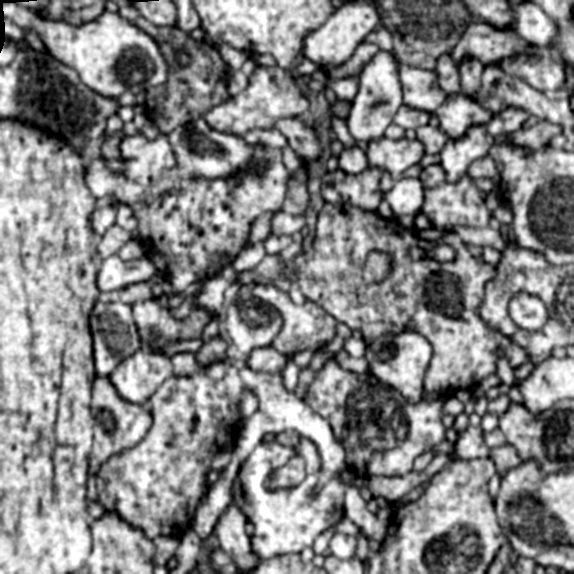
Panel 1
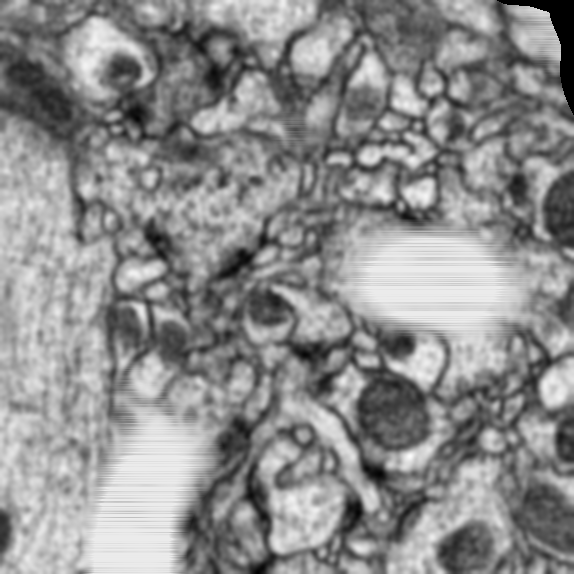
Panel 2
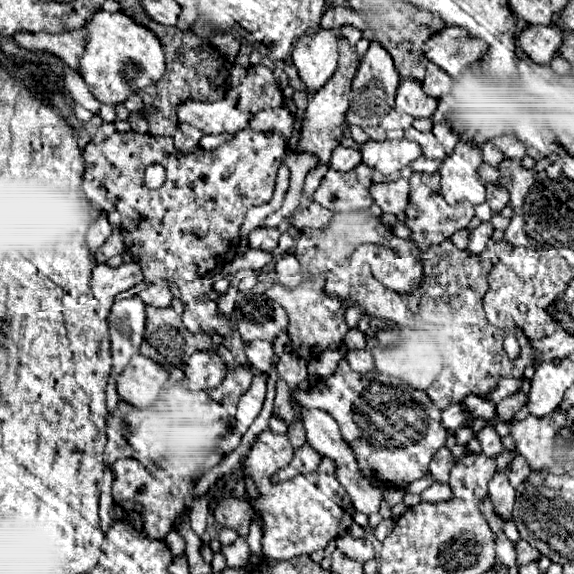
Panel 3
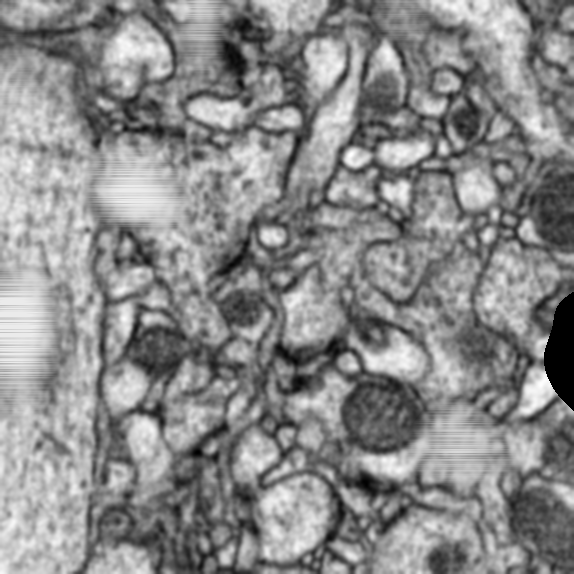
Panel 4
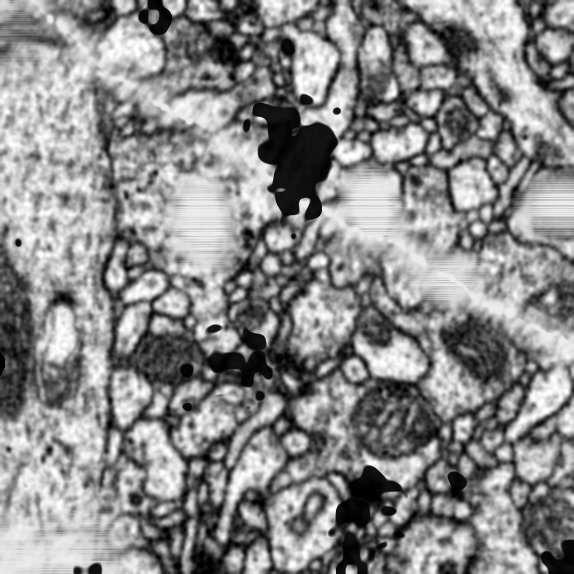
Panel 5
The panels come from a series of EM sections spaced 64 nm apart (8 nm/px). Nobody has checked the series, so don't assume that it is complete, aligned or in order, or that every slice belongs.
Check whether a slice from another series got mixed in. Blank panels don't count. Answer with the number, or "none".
none

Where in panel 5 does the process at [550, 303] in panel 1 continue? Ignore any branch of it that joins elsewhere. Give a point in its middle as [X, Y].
[507, 290]

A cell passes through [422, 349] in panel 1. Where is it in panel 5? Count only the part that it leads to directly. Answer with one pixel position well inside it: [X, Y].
[391, 355]

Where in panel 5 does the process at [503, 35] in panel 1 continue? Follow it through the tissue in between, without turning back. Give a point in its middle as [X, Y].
[425, 48]

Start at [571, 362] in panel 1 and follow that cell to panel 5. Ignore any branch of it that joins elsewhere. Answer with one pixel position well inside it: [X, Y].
[549, 391]

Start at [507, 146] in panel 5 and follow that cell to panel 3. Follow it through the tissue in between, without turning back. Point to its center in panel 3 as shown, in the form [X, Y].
[569, 213]

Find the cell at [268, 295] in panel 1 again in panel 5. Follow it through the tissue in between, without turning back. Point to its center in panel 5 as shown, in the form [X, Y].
[322, 319]

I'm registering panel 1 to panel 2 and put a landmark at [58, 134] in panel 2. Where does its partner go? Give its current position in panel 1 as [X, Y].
[74, 131]

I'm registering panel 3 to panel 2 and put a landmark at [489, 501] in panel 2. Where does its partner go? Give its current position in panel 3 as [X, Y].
[483, 503]

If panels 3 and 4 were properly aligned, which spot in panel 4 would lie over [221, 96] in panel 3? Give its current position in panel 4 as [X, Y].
[231, 95]

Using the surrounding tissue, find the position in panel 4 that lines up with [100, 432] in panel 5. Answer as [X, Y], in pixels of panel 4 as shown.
[92, 426]

